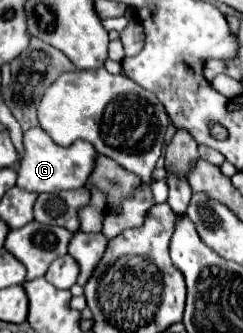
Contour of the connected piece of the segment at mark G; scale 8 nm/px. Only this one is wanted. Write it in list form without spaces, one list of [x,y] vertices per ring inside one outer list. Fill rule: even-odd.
[[[30,128],[24,134],[24,148],[26,154],[18,166],[18,182],[26,192],[56,192],[56,190],[74,190],[82,188],[88,182],[90,172],[94,170],[96,150],[86,140],[76,140],[70,146],[58,146],[42,128]]]

